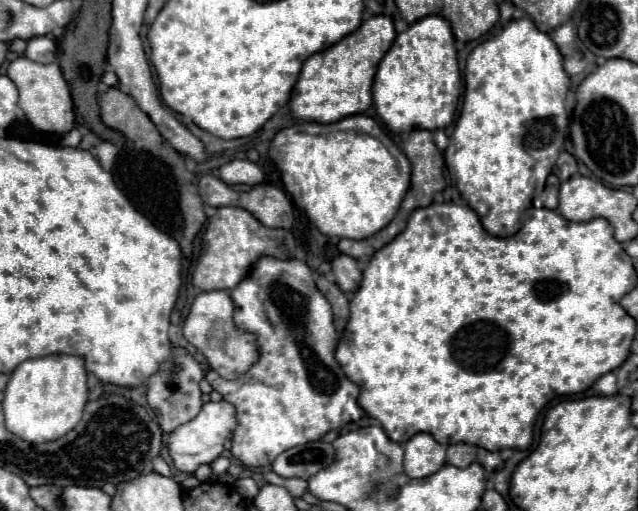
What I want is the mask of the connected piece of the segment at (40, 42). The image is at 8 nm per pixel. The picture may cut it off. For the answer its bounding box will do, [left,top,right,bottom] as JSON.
[25,36,55,62]

